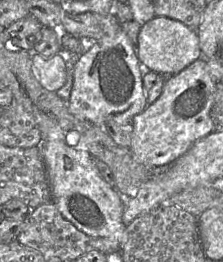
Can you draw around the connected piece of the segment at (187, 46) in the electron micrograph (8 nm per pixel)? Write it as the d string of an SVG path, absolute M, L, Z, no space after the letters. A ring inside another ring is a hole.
M155 16L142 25L137 43L137 56L146 71L165 76L179 73L202 57L197 31L187 25L163 16Z

